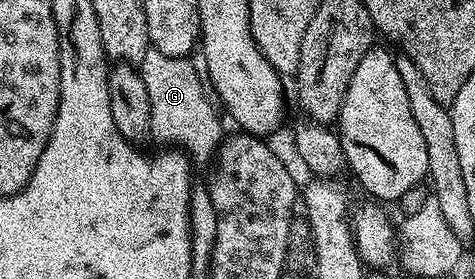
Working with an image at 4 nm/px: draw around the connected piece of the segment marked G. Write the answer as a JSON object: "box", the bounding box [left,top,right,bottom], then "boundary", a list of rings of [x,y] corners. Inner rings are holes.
{"box":[139,47,223,158],"boundary":[[[152,47],[147,50],[147,54],[143,54],[143,62],[139,66],[139,71],[143,82],[147,85],[147,94],[151,98],[152,139],[158,140],[161,143],[158,145],[161,146],[176,146],[193,158],[197,155],[212,157],[223,139],[221,120],[217,117],[218,109],[215,106],[213,109],[205,94],[206,85],[203,83],[202,75],[200,78],[191,61],[192,59],[184,56],[168,56]]]}

